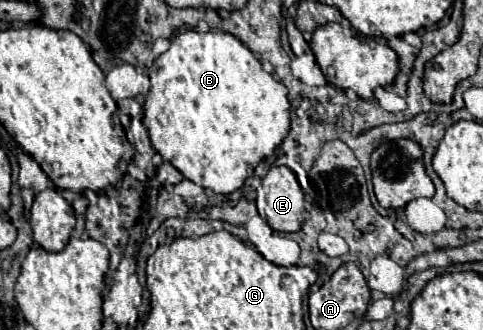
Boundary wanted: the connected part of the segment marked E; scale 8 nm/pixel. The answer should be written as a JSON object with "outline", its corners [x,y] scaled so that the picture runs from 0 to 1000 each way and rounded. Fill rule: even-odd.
{"outline":[[[563,506],[530,573],[532,639],[567,700],[609,706],[629,676],[629,585],[596,506]]]}

